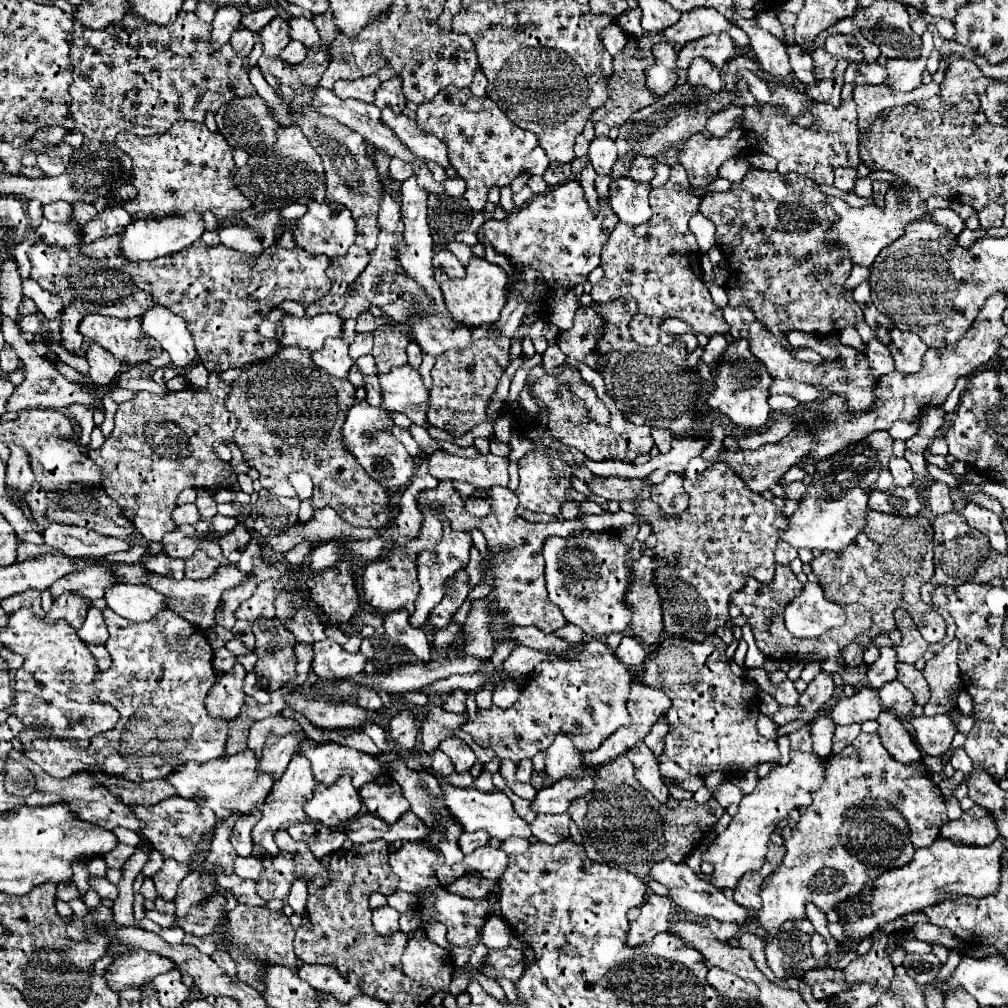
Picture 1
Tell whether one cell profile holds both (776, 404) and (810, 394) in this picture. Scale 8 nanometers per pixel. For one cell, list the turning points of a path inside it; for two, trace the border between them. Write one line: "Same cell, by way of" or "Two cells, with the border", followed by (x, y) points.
Two cells, with the border (769, 396), (781, 394), (789, 395), (790, 397), (797, 399), (800, 405)

